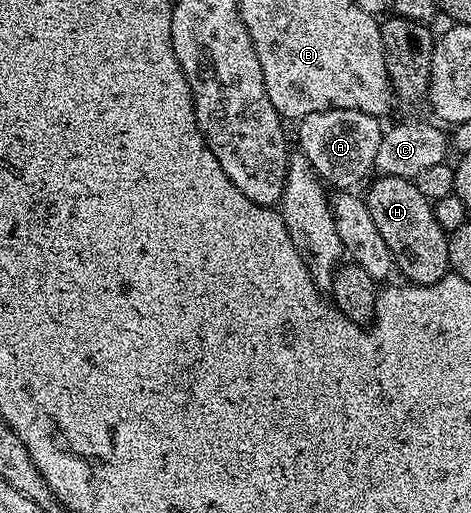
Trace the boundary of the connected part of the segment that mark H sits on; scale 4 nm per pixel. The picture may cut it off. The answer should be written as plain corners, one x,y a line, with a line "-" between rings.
379,175
373,180
364,199
382,240
386,241
386,246
391,250
397,271
400,270
413,285
429,286
430,283
440,282
450,270
448,234
436,220
433,203
419,191
413,179

